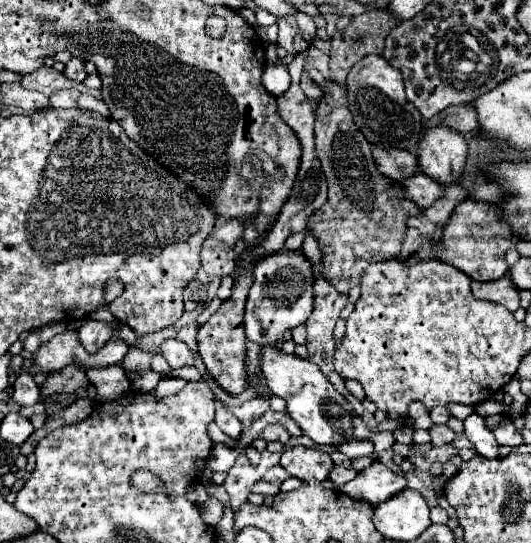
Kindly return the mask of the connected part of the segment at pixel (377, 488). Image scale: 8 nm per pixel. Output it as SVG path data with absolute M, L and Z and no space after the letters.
M373 461L353 481L345 483L341 491L345 495L351 495L351 499L379 505L391 499L395 493L399 493L405 487L407 487L407 481L403 475L397 475L391 469L387 469L383 463Z

